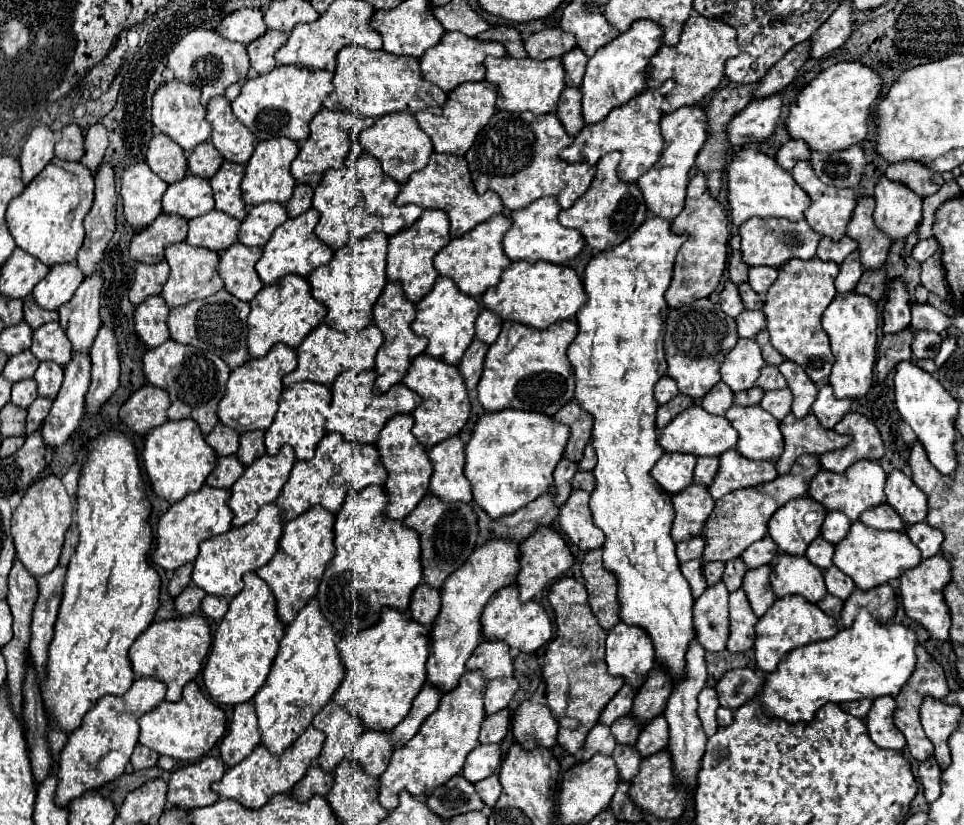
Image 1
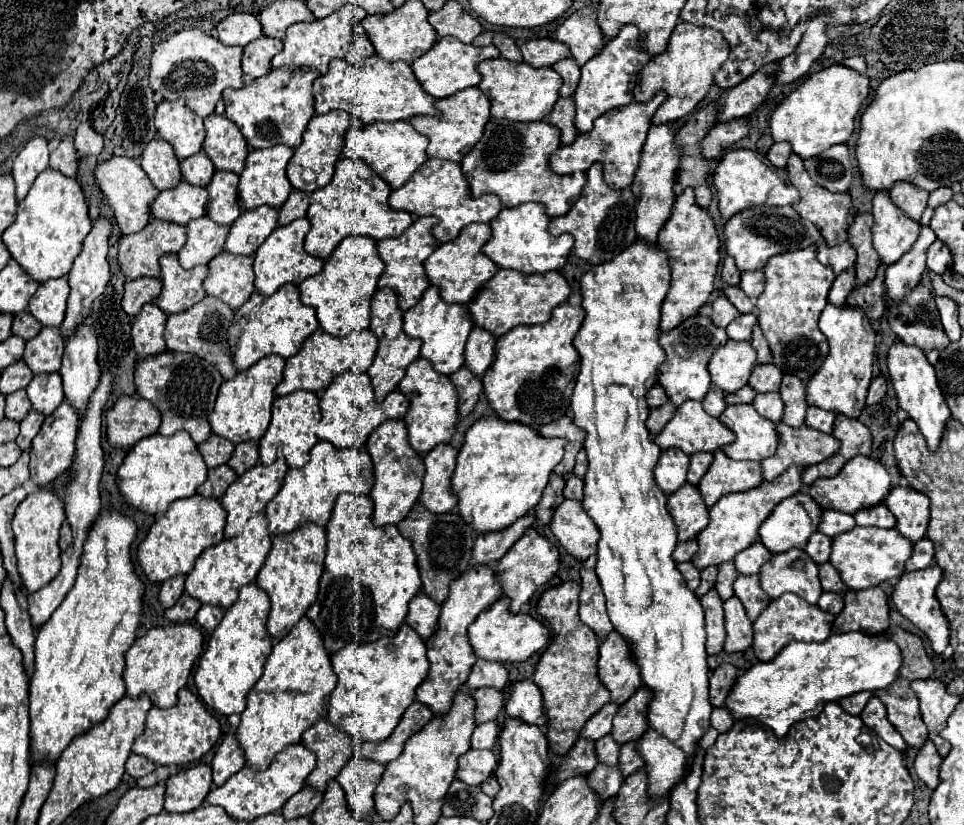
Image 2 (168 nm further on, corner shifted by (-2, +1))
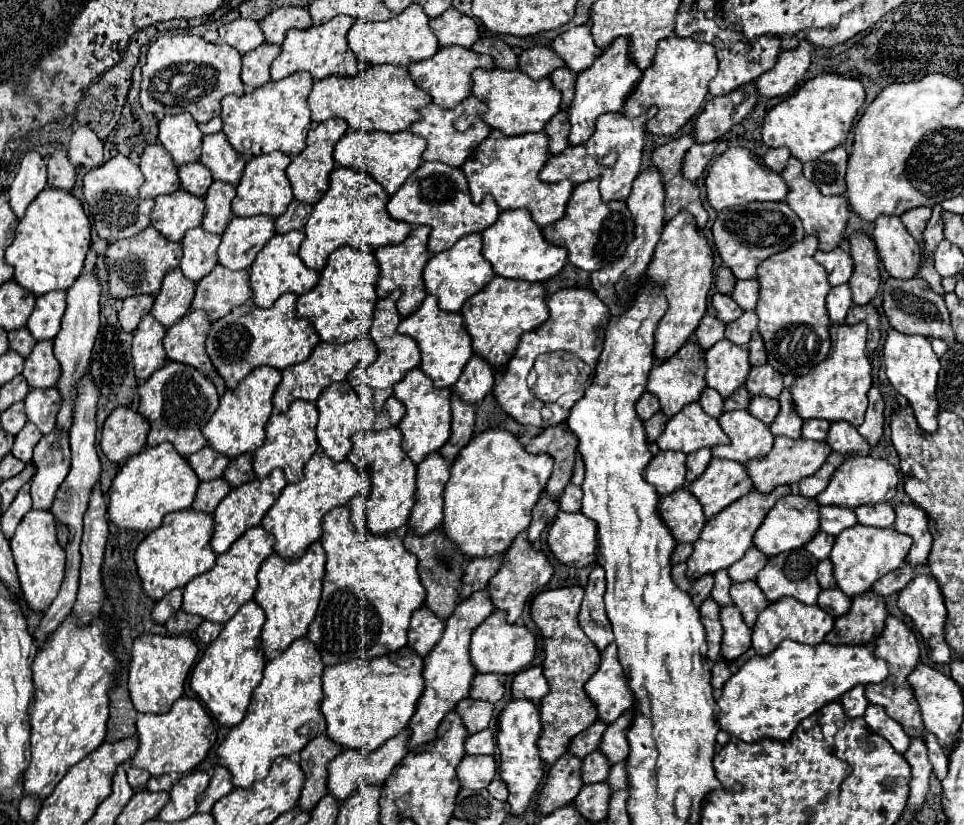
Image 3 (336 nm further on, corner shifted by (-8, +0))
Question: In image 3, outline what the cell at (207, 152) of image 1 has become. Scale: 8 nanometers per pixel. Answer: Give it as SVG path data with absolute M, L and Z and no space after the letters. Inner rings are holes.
M200 161L184 165L182 169L178 169L178 175L180 175L180 187L188 193L194 193L196 197L204 197L208 187L212 185L210 171Z

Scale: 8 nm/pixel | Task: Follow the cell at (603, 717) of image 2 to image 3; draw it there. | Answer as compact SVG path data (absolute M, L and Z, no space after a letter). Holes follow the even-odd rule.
M596 721L592 727L588 727L586 731L582 731L582 733L578 733L574 739L576 739L576 745L574 745L574 741L570 741L570 745L568 745L568 753L574 753L576 757L586 757L588 753L592 753L592 751L596 751L598 749L598 745L600 745L600 737L602 737L602 733L606 731L606 723L602 723L602 721Z

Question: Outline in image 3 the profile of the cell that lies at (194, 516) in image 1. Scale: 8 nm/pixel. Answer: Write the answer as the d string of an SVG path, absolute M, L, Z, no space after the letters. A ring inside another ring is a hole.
M192 509L178 511L166 517L166 521L162 521L162 525L138 545L134 559L142 589L148 597L158 601L172 589L182 589L188 581L206 573L214 565L216 555L210 547L212 523L214 519L208 513L198 513Z

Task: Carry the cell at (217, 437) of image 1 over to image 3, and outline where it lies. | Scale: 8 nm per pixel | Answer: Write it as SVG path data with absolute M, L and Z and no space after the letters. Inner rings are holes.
M204 447L198 453L192 453L186 461L194 469L194 473L198 475L200 481L220 479L226 465L230 463L230 461L226 461L226 457L218 457L218 453L214 453L210 447Z

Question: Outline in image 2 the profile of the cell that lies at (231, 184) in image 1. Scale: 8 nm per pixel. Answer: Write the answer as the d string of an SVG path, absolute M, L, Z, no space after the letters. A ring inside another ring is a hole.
M220 170L212 176L212 184L208 184L210 202L208 216L224 226L230 226L240 216L238 204L238 174Z

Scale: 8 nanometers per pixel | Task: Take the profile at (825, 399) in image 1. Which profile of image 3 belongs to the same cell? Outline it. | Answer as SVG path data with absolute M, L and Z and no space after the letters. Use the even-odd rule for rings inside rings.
M818 419L804 421L804 425L802 425L802 437L804 439L812 439L812 441L824 441L826 433L828 433L828 427L830 427L828 421L818 421Z

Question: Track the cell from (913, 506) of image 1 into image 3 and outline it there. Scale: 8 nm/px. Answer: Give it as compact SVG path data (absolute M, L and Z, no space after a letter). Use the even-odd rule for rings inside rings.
M900 503L896 507L896 523L894 529L898 533L912 537L912 547L906 557L908 565L926 565L928 553L932 549L932 535L928 531L928 517L914 503Z

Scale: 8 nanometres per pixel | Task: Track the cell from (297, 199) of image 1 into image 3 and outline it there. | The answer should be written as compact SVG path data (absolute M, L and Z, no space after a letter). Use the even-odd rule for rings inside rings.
M292 201L288 205L286 213L276 217L276 221L274 221L276 233L290 233L294 229L302 229L306 225L310 213L312 213L312 205L306 205L306 203L300 203L300 201ZM298 209L302 209L302 213L298 213Z

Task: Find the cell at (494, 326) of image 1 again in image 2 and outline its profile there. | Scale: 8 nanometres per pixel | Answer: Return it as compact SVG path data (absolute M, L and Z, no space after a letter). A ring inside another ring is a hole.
M474 326L468 336L468 342L466 342L464 366L470 368L474 374L482 376L494 360L494 344L496 344L494 334L490 334L488 330L484 330L480 326Z

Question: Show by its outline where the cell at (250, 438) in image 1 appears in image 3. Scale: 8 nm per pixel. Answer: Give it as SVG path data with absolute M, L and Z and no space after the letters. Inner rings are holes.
M246 453L246 457L236 457L234 461L230 461L224 471L224 481L228 481L230 487L240 487L244 483L254 481L252 455Z

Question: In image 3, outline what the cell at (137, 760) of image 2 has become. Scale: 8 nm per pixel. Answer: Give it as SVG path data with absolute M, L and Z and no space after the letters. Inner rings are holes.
M132 765L126 767L126 773L128 773L128 783L132 789L138 789L138 787L144 787L150 779L150 773L146 773L144 769L136 769Z

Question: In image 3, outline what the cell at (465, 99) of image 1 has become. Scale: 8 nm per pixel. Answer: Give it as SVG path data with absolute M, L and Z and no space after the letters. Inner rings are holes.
M472 95L466 97L454 109L442 109L434 103L422 107L420 119L410 125L410 131L414 135L420 135L426 139L426 151L422 153L422 159L424 161L440 161L440 163L446 163L450 167L462 167L464 161L470 157L470 153L474 153L474 149L490 133L490 127L480 119L484 111L486 111L486 105L482 105L482 101L474 99Z

